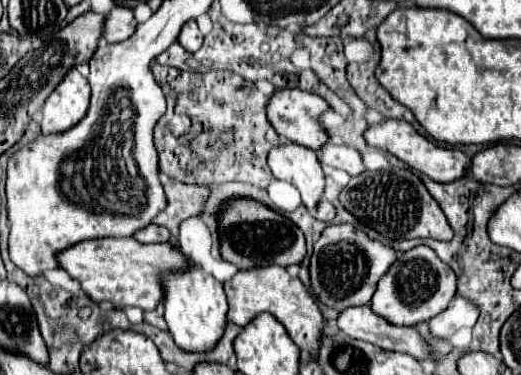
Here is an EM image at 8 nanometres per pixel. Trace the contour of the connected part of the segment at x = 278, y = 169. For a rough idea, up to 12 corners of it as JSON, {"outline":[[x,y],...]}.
{"outline":[[284,144],[268,154],[274,178],[294,184],[308,210],[324,194],[316,152]]}

